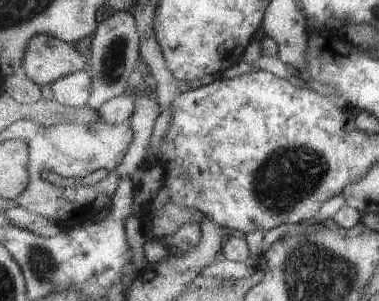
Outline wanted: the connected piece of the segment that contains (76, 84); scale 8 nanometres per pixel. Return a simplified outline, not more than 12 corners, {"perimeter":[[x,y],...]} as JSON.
{"perimeter":[[89,69],[51,85],[53,99],[84,108],[93,93]]}

